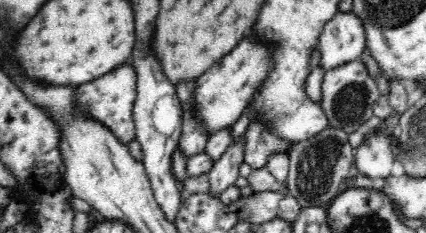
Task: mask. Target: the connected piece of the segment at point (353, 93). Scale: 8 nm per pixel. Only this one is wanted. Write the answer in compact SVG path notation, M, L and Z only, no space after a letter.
M361 58L326 71L321 91L321 99L318 104L326 113L329 127L342 129L348 134L357 131L359 125L363 125L367 119L373 116L373 105L380 95L376 81L369 76L367 67Z

